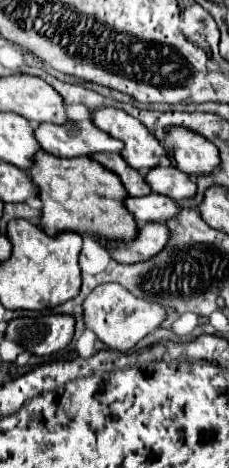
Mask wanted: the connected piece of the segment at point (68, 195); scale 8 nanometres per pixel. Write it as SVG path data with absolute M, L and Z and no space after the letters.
M38 153L34 159L34 169L30 169L30 177L40 191L40 199L44 203L44 231L50 237L64 231L76 231L98 243L130 243L138 235L140 227L124 205L128 193L122 181L118 181L118 175L110 173L98 161L90 157L70 161L64 157L50 157L48 153Z

